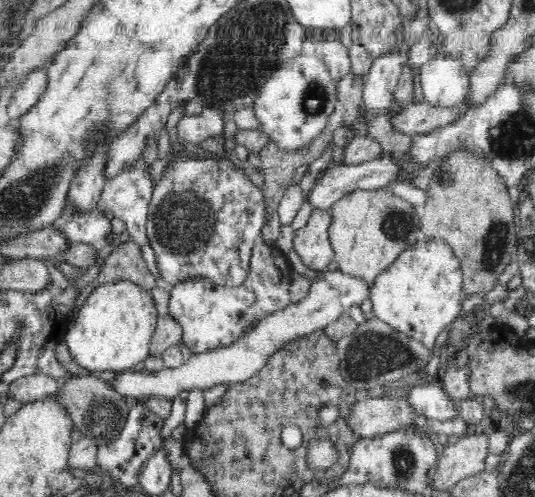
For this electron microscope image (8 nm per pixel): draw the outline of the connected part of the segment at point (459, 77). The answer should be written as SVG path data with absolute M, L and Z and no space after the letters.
M440 56L420 67L425 101L432 106L461 106L468 93L471 73L457 59Z

